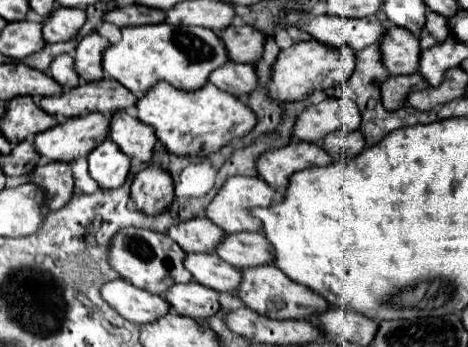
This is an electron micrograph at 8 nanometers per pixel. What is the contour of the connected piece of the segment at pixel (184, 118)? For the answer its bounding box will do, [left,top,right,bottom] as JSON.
[137,83,257,157]

